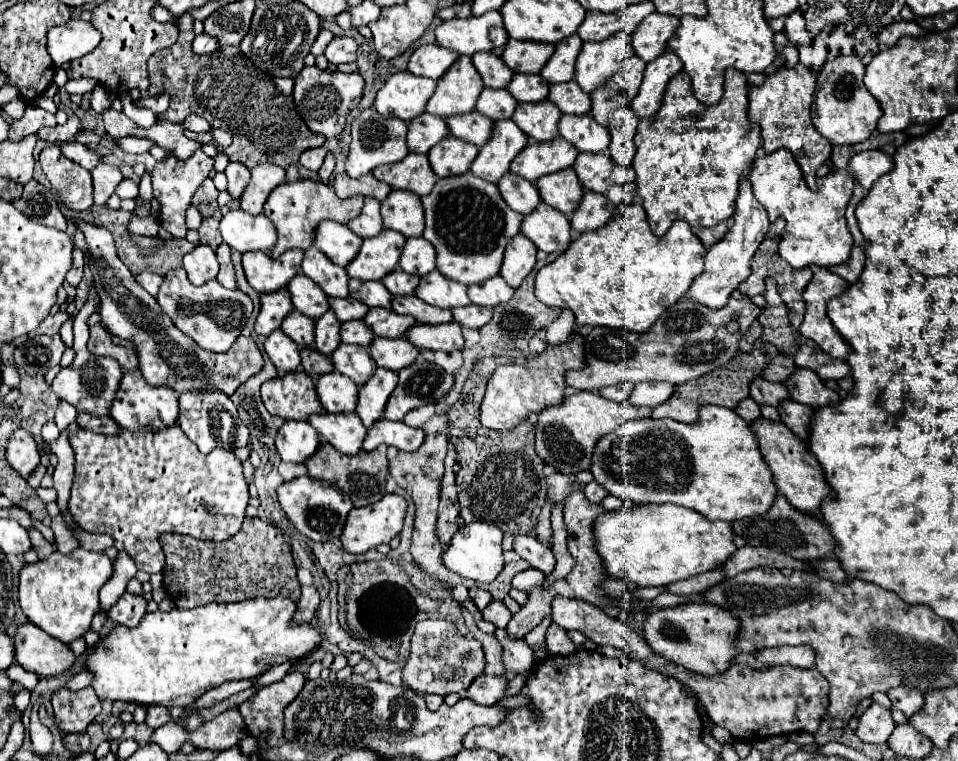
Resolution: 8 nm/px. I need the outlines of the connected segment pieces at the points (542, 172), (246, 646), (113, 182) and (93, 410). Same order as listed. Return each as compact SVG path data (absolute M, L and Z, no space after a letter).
M564 138L552 142L532 142L528 144L516 160L512 160L510 172L536 182L538 178L570 168L578 156L578 150Z
M254 598L232 604L206 604L192 610L150 612L136 628L116 626L112 634L102 638L94 650L88 652L88 670L94 674L92 688L104 700L124 700L140 706L188 706L196 702L206 690L230 680L254 680L266 672L268 666L306 658L314 652L324 636L310 624L292 624L296 602L288 598Z
M100 162L94 170L92 170L92 184L94 184L94 204L96 206L104 206L106 200L110 198L110 194L114 194L116 186L124 180L124 176L120 174L120 170L116 166L108 166L104 162Z
M92 284L86 304L74 316L74 354L76 354L74 362L60 370L60 374L52 382L52 388L60 400L68 400L72 406L78 408L78 412L88 412L92 416L108 416L112 402L116 400L116 392L118 392L120 380L124 376L124 370L114 358L96 356L86 348L88 346L88 328L90 328L88 318L98 310L98 306L100 306L100 296Z

